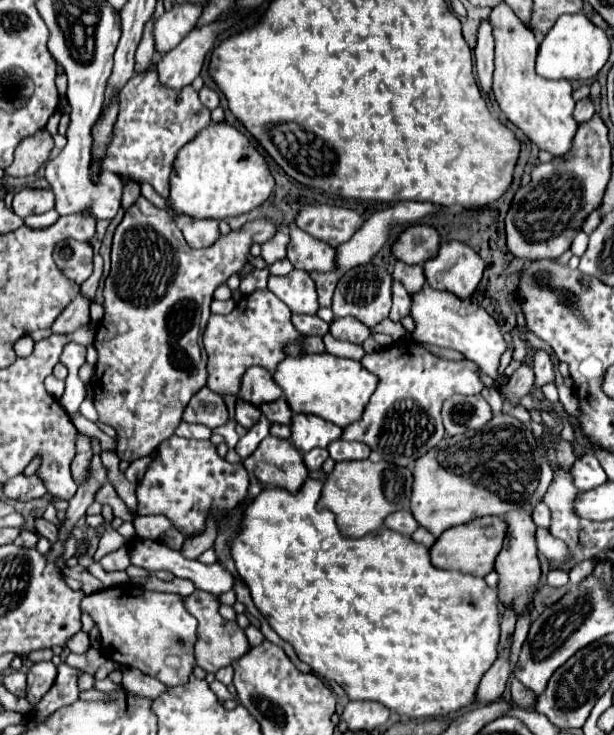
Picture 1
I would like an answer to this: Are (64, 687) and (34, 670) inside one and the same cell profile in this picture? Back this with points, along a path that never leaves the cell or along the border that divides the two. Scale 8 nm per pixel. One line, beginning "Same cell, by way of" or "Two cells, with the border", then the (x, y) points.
Two cells, with the border (34, 706), (41, 702), (41, 699), (55, 684), (58, 673), (57, 667)

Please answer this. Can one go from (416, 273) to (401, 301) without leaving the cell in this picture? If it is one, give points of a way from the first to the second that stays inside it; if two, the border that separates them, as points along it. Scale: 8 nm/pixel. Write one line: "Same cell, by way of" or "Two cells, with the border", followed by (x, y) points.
Two cells, with the border (394, 280), (397, 280), (399, 283), (401, 283), (401, 285), (403, 285), (403, 287), (412, 295)

